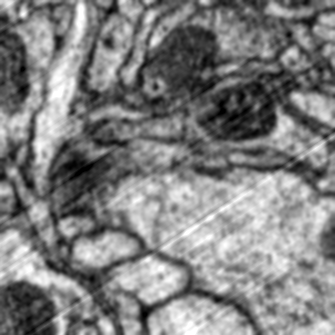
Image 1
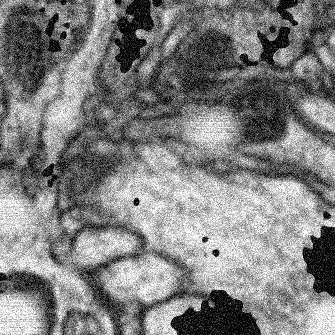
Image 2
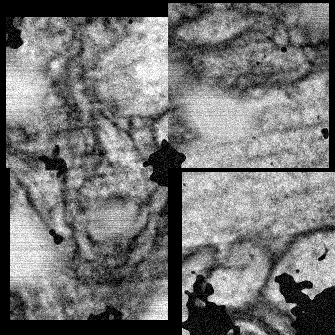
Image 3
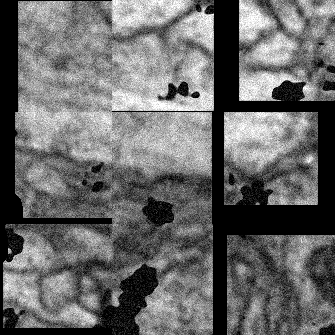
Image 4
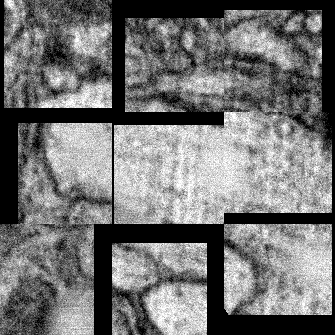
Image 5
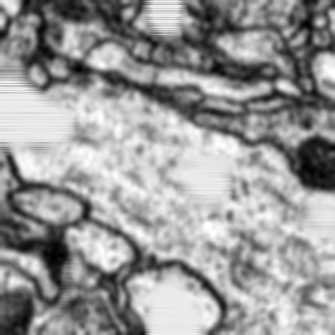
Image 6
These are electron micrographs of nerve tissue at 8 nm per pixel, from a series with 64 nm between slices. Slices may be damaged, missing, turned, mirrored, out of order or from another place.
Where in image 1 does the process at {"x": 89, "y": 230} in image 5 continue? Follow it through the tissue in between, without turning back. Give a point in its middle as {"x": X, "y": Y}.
{"x": 150, "y": 278}

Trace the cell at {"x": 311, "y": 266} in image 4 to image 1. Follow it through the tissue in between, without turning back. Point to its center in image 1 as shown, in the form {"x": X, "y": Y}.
{"x": 11, "y": 60}

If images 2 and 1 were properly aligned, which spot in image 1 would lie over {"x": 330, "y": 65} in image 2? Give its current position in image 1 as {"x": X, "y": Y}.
{"x": 314, "y": 55}

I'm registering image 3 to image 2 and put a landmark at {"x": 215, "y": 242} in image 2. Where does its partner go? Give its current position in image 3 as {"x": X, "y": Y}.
{"x": 263, "y": 194}

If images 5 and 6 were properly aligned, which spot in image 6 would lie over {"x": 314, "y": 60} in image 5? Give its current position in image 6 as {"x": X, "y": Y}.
{"x": 318, "y": 76}

